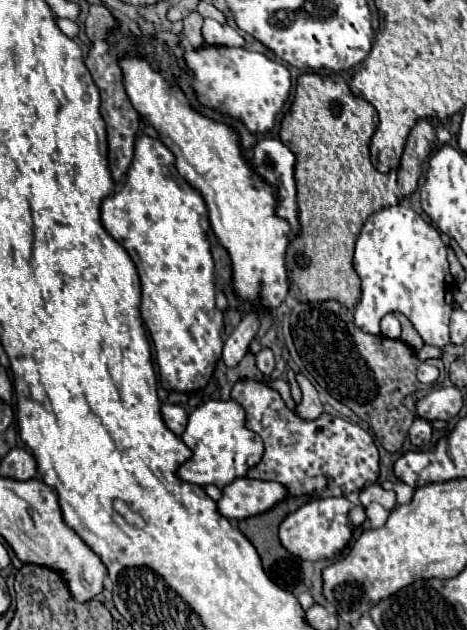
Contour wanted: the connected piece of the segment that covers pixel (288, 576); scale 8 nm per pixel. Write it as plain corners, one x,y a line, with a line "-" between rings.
299,496
299,498
285,498
281,502
277,502
273,508
269,508
267,512
263,514
257,514
257,516
251,516
251,518
243,518
239,522
239,530
243,532
243,536
255,546
259,558
261,558
261,564
265,568
265,574
281,588
285,590
293,590
293,586
297,586
301,582
301,560
295,558
293,554
289,554
281,542
279,542
279,534
277,534
277,528
281,524
281,520
285,520
287,514
295,512
299,506
303,506
305,502
309,502
311,498
309,496

